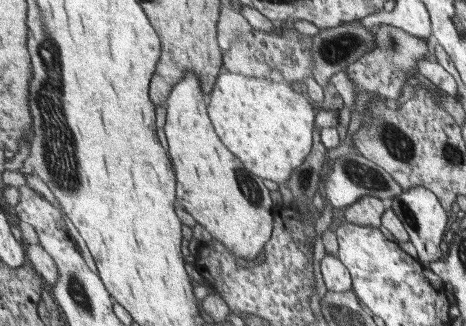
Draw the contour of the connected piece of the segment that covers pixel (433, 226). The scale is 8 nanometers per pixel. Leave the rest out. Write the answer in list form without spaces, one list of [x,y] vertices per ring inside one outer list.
[[[422,186],[411,188],[411,190],[403,191],[401,196],[392,200],[391,209],[405,224],[406,230],[410,233],[410,242],[416,248],[418,261],[421,261],[427,270],[427,265],[431,261],[437,261],[443,257],[441,243],[443,243],[443,235],[445,235],[447,225],[449,225],[449,215],[439,201],[439,197],[435,192]]]

